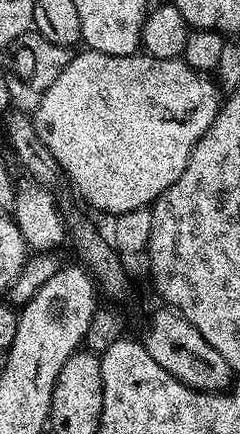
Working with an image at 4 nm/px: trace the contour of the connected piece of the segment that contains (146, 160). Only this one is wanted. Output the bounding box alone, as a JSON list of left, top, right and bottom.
[31,49,223,217]

